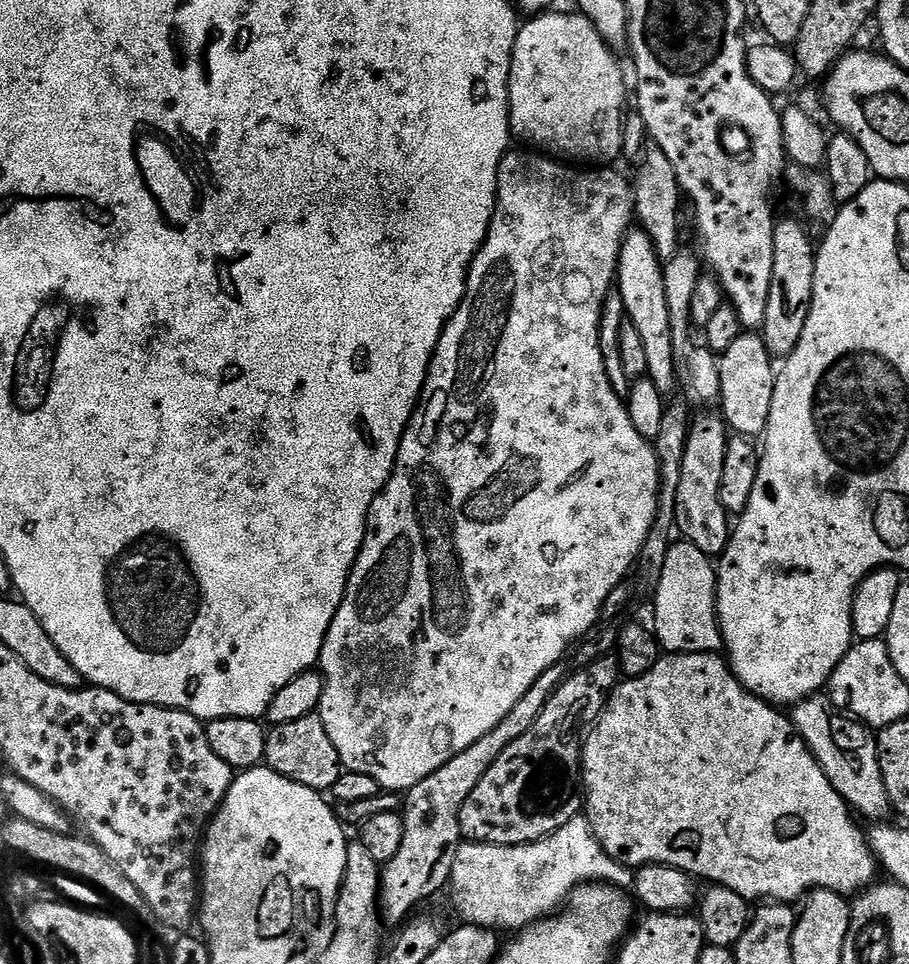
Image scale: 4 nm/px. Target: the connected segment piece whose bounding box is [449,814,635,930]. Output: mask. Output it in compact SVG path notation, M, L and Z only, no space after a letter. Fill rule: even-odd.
M581 814L554 834L536 843L522 846L494 846L472 841L461 843L458 854L455 855L449 885L454 908L463 923L493 930L499 929L498 926L519 930L559 911L567 903L573 890L583 883L608 883L615 888L628 890L634 880L633 869L625 867L606 854L593 834L587 817Z

